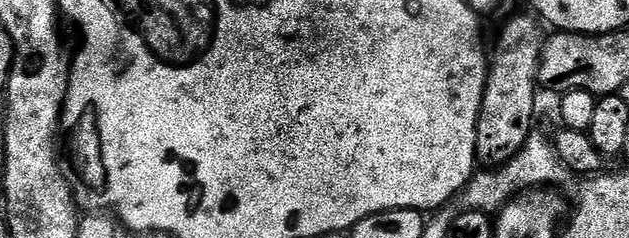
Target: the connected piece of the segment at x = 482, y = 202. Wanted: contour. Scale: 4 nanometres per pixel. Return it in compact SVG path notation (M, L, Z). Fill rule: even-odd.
M535 129L525 141L525 145L508 163L494 169L476 170L465 188L466 206L472 211L495 213L506 203L510 203L516 195L528 189L534 189L540 185L560 185L559 183L565 182L567 178L569 178L569 172L559 159L552 140L548 136L546 139L539 129Z

